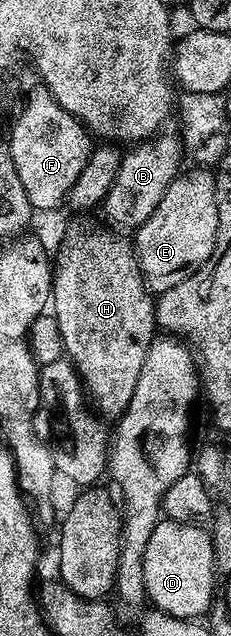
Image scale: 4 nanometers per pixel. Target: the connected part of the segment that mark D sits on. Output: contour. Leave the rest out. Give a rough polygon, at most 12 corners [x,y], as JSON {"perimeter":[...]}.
{"perimeter":[[159,519],[144,550],[146,600],[182,620],[214,597],[201,524]]}

